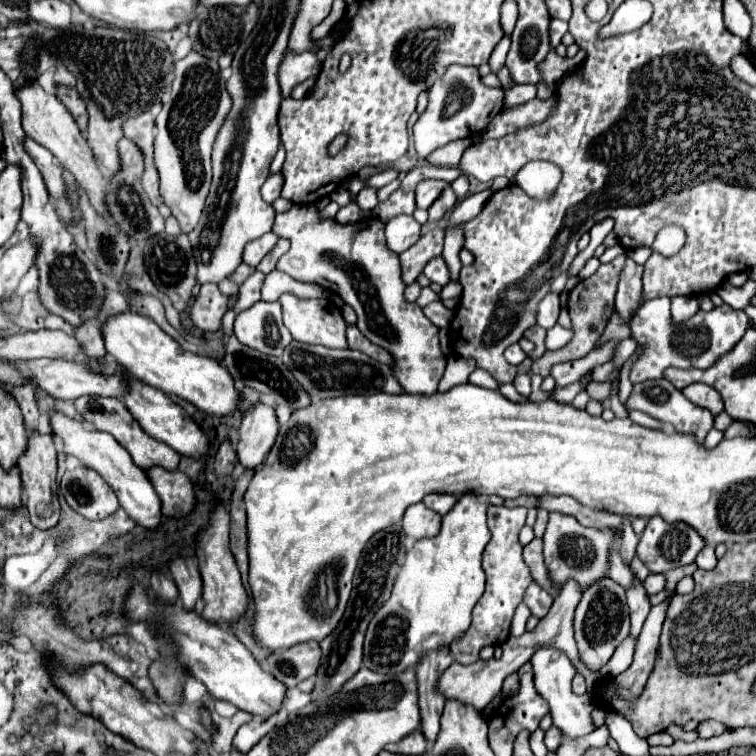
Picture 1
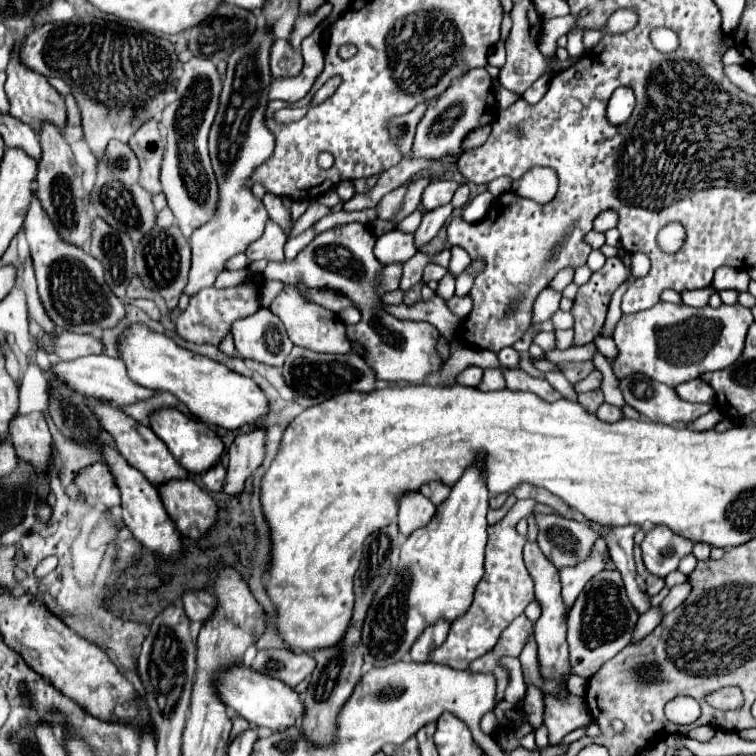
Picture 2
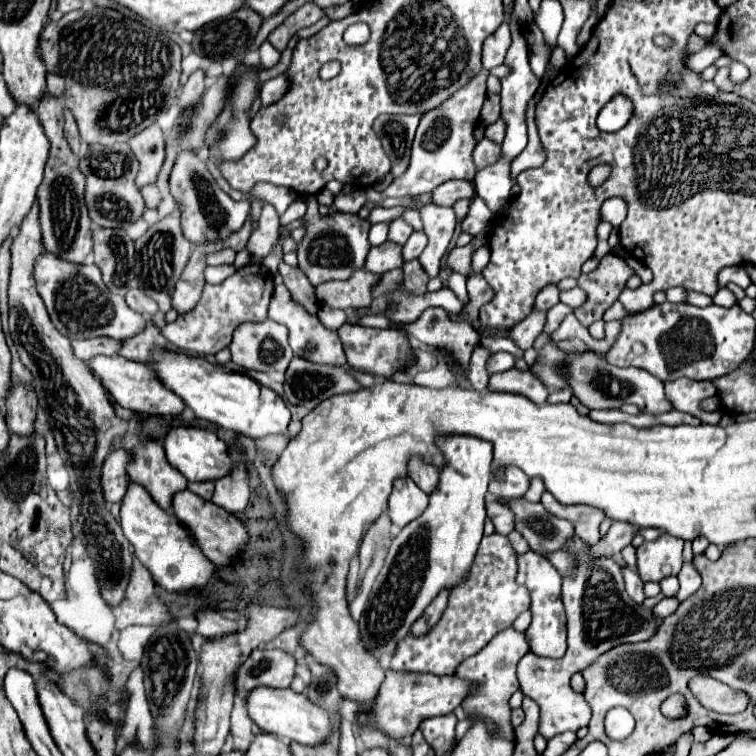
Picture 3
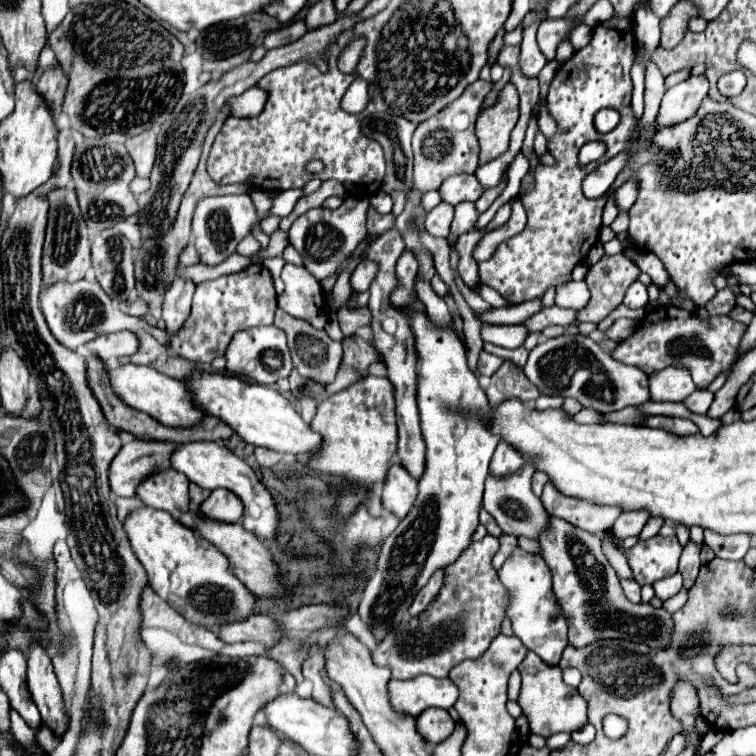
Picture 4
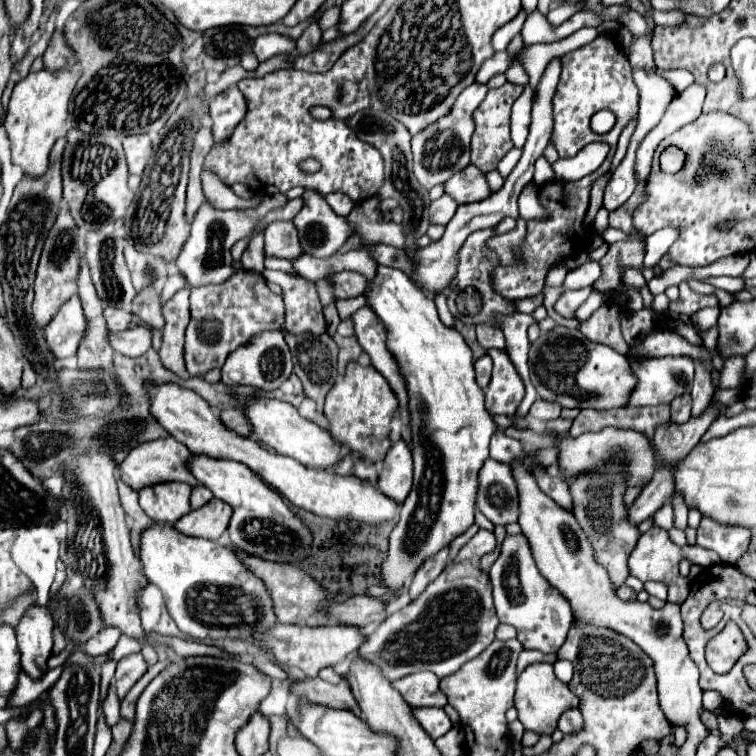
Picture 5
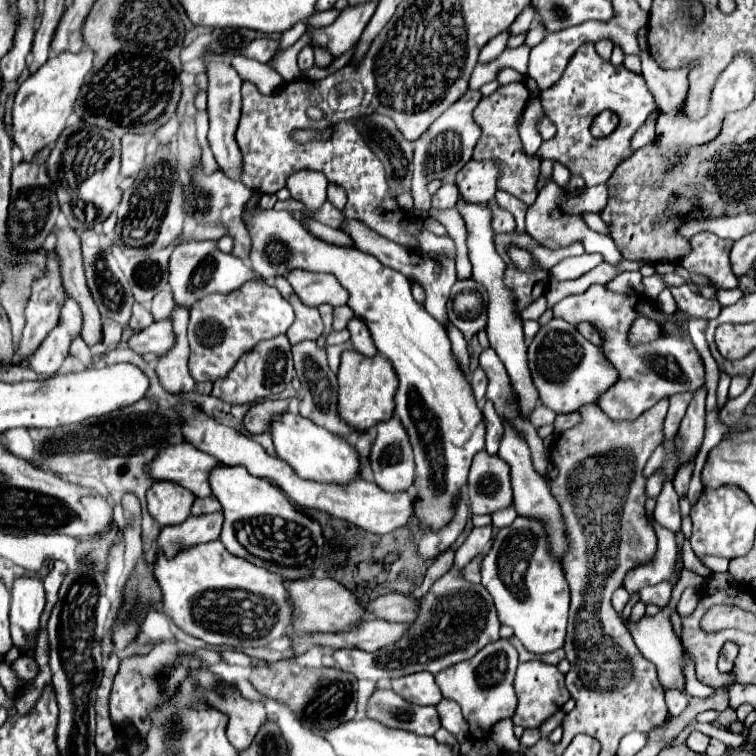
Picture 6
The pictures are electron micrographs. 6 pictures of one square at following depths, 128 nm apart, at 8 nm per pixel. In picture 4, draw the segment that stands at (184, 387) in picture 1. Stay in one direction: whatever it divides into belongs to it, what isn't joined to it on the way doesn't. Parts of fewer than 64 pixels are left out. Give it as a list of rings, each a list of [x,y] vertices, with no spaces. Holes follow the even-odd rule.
[[[196,372],[188,382],[194,402],[204,408],[206,414],[224,420],[244,442],[252,446],[264,446],[276,452],[310,454],[322,446],[322,436],[306,424],[294,406],[274,388],[260,386],[256,382],[246,382],[236,376],[222,376],[218,372]]]

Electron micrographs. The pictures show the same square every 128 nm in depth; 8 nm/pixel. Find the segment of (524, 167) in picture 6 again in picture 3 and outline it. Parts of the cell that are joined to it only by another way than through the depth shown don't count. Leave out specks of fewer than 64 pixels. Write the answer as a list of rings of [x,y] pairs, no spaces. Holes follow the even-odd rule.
[[[498,118],[494,124],[486,126],[486,132],[484,132],[484,138],[492,140],[494,144],[502,144],[504,142],[504,132],[506,132],[506,124],[502,118]]]

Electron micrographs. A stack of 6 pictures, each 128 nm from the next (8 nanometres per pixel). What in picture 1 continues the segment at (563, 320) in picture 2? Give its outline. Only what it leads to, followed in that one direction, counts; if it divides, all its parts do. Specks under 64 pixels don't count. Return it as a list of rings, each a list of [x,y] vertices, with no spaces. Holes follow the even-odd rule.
[[[546,294],[546,298],[538,306],[538,324],[542,328],[552,328],[558,322],[560,316],[560,304],[556,294]]]

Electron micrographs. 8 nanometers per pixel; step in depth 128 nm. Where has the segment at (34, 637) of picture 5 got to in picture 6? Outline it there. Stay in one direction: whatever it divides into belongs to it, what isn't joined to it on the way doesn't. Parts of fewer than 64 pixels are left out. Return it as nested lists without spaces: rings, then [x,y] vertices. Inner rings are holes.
[[[20,576],[12,582],[10,590],[10,632],[12,642],[18,648],[34,646],[34,632],[38,630],[38,620],[44,610],[44,586],[42,578]]]

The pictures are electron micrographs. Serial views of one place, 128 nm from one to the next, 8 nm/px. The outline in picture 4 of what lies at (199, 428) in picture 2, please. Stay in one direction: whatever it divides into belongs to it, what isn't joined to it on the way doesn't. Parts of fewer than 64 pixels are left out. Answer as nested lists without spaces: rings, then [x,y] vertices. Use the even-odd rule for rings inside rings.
[[[220,442],[182,444],[172,454],[172,468],[186,474],[188,480],[198,484],[200,488],[226,488],[232,494],[236,494],[244,504],[244,518],[242,518],[244,528],[248,528],[248,532],[256,532],[256,536],[260,536],[260,540],[264,540],[264,542],[276,540],[278,526],[280,526],[278,508],[276,508],[270,492],[264,488],[264,484],[254,474],[254,470],[242,458],[238,458],[232,450],[228,450]]]

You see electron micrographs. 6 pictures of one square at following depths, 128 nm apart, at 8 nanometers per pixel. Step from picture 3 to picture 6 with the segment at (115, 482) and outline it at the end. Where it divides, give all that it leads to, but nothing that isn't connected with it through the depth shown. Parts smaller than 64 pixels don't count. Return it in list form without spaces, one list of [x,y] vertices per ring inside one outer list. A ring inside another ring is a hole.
[[[192,444],[164,448],[148,466],[156,480],[172,480],[198,498],[212,496],[208,484],[208,472],[212,472],[212,468],[218,468],[218,460],[196,450]]]

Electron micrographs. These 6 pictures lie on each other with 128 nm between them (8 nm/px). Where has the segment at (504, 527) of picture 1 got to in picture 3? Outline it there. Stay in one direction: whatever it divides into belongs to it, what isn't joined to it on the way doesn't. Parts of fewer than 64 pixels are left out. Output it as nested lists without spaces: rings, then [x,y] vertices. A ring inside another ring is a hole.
[[[530,478],[530,488],[528,488],[528,492],[526,492],[524,498],[530,500],[530,502],[538,502],[540,496],[542,496],[542,492],[544,492],[544,482],[536,480],[536,478]],[[492,534],[484,536],[468,578],[450,590],[448,608],[440,618],[440,624],[428,632],[428,636],[408,634],[390,660],[394,672],[416,672],[416,674],[454,674],[458,664],[478,654],[498,632],[512,626],[516,616],[530,606],[530,594],[524,586],[514,582],[516,576],[516,554],[506,536]]]

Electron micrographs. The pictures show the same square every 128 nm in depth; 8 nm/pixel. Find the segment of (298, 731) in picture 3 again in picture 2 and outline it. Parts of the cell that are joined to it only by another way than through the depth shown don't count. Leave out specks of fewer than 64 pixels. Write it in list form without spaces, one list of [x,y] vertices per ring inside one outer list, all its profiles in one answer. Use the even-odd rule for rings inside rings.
[[[246,664],[232,666],[230,670],[222,672],[216,680],[216,690],[226,706],[236,710],[242,718],[246,718],[250,724],[270,728],[272,732],[292,728],[298,720],[304,718],[304,702],[300,696],[286,684],[282,684],[276,678],[264,676],[260,672],[252,672]]]

